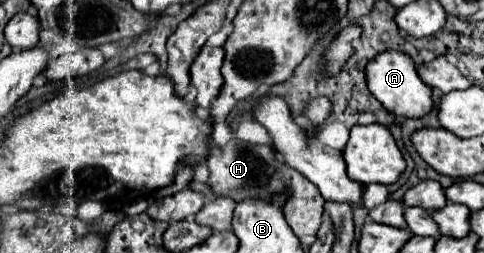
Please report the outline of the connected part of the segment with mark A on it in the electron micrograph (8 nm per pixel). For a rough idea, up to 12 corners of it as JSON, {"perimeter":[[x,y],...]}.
{"perimeter":[[385,50],[365,66],[371,94],[395,116],[421,118],[431,88],[415,62]]}

